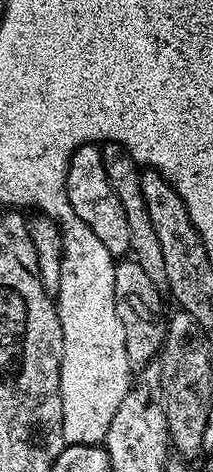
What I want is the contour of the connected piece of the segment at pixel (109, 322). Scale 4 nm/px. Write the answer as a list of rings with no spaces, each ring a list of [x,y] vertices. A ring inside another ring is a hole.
[[[67,195],[54,219],[40,213],[34,216],[28,224],[37,269],[43,289],[50,297],[55,296],[63,329],[63,437],[66,444],[101,445],[115,413],[119,413],[119,401],[127,397],[131,386],[131,364],[123,341],[123,325],[115,309],[117,263],[95,233],[75,215]]]

